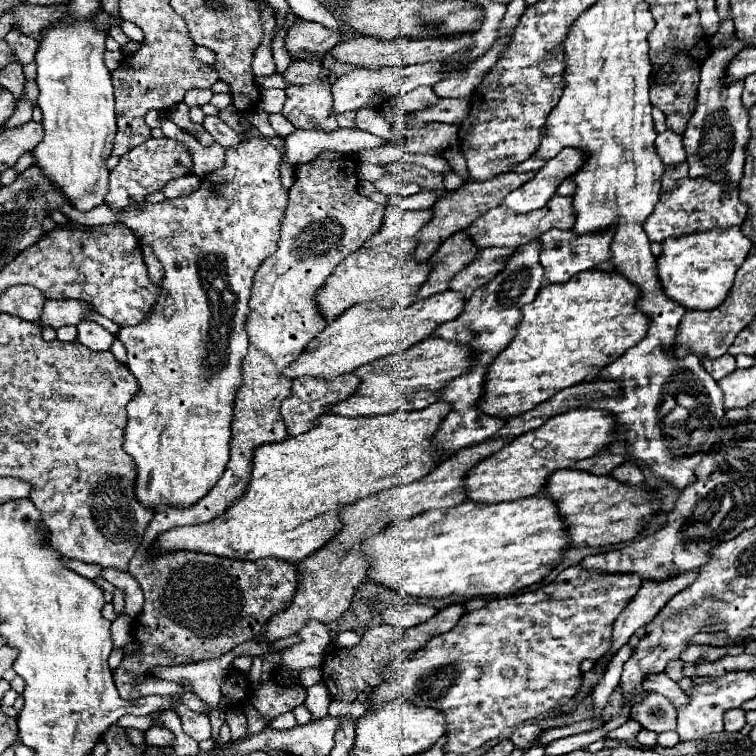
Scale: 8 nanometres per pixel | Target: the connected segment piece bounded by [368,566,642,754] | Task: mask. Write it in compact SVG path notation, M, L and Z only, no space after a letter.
M572 566L562 570L554 582L538 590L490 600L484 608L466 612L450 632L434 636L422 650L412 652L406 660L392 660L388 678L368 696L368 710L398 696L418 706L434 706L444 712L448 720L446 752L472 752L506 728L518 726L572 700L582 686L580 664L588 658L602 658L608 654L608 644L612 644L612 624L638 592L640 584L642 580L638 576L606 574Z

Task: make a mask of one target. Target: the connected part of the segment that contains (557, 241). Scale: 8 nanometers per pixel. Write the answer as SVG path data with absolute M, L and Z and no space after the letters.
M558 228L544 232L544 236L540 236L540 244L544 244L544 252L540 252L544 278L552 284L568 282L574 274L600 266L602 262L612 258L612 252L608 252L610 242L612 242L612 236L600 236L600 232L592 236L576 236L576 232L572 230L558 230Z

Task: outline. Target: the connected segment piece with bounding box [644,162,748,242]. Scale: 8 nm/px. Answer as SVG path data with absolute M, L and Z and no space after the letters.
M686 162L676 166L666 166L660 202L656 204L654 212L644 222L644 230L650 242L664 242L670 236L688 234L696 230L728 228L728 226L742 224L748 216L748 206L740 202L738 188L732 188L732 192L722 192L722 190L724 188L720 188L720 184L708 178L690 178Z

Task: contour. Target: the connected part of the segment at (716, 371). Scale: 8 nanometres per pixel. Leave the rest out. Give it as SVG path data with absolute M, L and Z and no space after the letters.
M720 356L720 358L702 358L702 366L706 372L718 382L720 378L728 376L730 372L736 370L736 358L734 356Z

